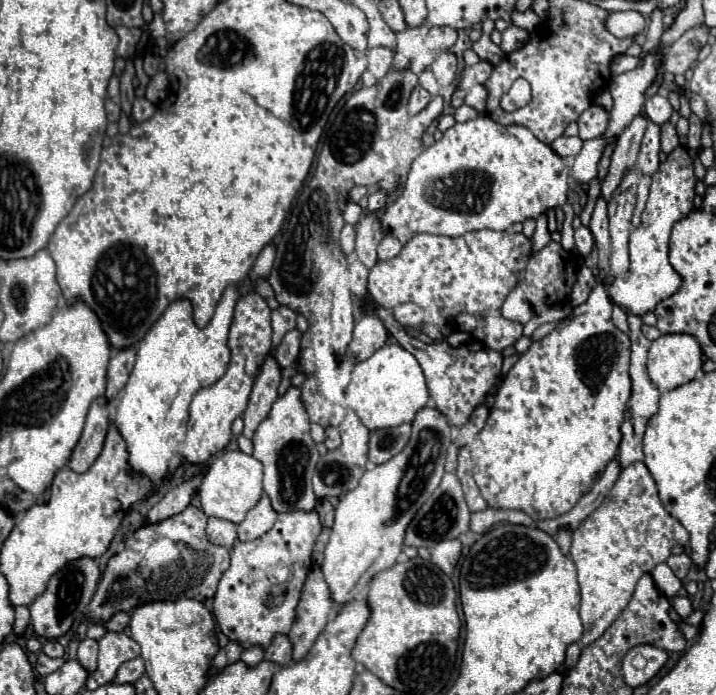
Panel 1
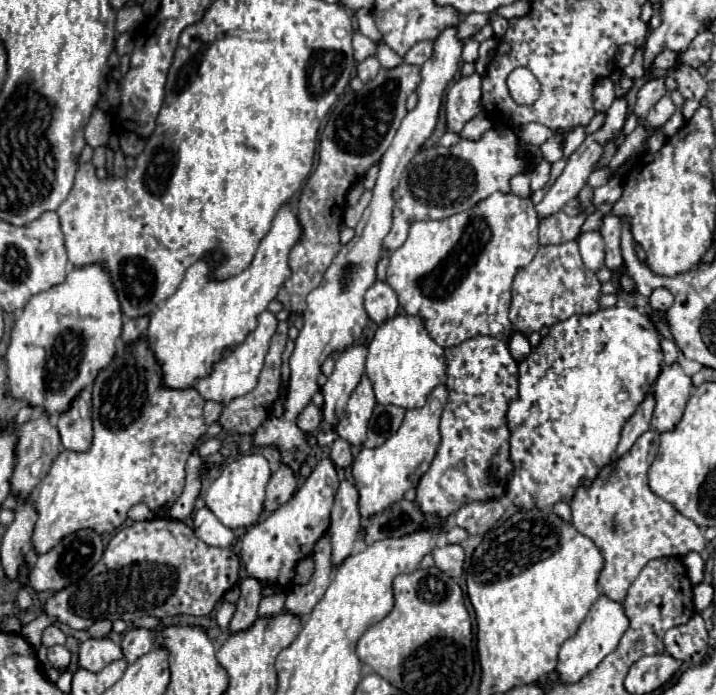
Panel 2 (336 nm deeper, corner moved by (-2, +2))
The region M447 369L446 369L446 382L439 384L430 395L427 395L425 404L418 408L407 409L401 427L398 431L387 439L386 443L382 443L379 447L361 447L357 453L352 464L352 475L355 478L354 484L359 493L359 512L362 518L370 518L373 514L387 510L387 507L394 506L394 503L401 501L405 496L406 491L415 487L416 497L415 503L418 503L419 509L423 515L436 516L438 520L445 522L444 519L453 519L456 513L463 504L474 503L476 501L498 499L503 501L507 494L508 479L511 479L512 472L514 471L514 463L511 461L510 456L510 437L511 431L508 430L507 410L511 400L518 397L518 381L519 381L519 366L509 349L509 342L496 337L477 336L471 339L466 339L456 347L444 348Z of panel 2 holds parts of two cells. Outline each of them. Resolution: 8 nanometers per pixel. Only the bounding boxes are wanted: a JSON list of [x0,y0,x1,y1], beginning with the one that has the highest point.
[[414,337,519,522],[352,384,448,518]]

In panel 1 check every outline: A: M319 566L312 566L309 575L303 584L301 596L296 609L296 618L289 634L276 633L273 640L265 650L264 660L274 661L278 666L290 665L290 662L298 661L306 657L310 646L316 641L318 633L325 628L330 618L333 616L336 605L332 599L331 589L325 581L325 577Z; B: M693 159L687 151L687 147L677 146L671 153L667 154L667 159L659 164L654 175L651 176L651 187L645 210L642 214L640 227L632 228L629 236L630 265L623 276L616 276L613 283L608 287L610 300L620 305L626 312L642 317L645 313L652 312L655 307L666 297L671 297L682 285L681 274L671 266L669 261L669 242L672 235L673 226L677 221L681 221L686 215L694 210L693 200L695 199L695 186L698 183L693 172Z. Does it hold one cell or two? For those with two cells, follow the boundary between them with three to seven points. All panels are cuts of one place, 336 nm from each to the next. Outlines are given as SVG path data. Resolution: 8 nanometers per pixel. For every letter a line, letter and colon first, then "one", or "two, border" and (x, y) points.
A: two, border (288, 634), (292, 644), (291, 657), (294, 660)
B: one

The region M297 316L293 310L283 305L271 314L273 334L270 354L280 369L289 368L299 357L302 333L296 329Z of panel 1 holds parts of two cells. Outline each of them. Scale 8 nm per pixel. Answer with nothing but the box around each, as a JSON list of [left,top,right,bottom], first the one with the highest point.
[[270,305,298,356],[274,329,302,369]]

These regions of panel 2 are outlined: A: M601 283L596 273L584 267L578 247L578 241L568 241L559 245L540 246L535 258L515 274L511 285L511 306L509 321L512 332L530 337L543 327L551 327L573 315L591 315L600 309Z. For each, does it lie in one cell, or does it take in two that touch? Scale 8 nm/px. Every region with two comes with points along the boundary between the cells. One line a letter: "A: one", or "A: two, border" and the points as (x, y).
A: one

